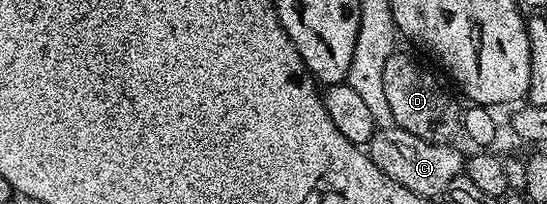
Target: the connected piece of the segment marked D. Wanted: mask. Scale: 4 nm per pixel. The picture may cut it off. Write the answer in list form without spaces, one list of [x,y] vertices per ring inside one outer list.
[[[397,52],[386,60],[382,88],[386,90],[386,104],[390,104],[393,123],[410,132],[410,136],[418,136],[427,142],[448,142],[451,134],[461,129],[461,107],[456,107],[455,100],[440,87],[439,80],[410,55]]]

